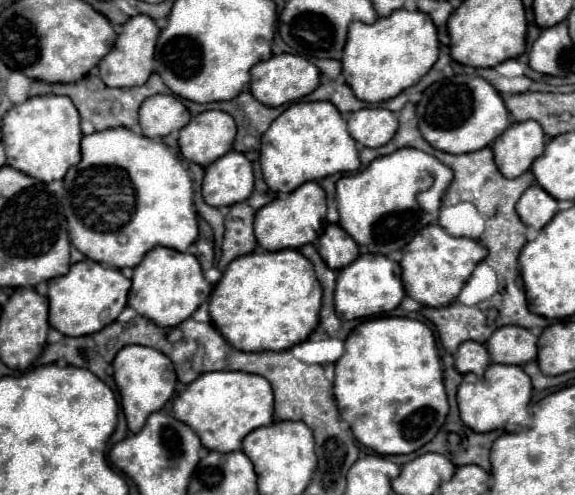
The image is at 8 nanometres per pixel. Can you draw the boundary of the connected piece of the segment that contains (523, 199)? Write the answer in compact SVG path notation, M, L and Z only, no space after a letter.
M534 184L516 202L516 212L526 226L540 230L558 212L558 202L548 192L544 192L540 186Z

